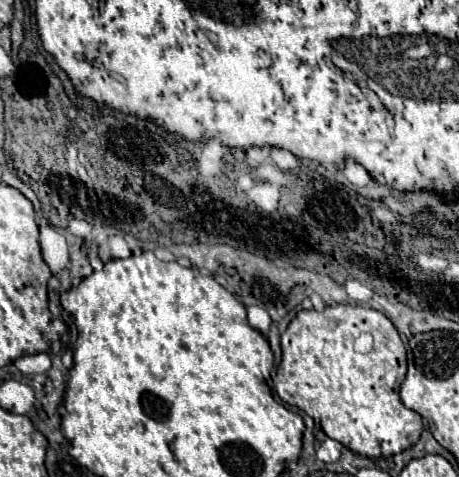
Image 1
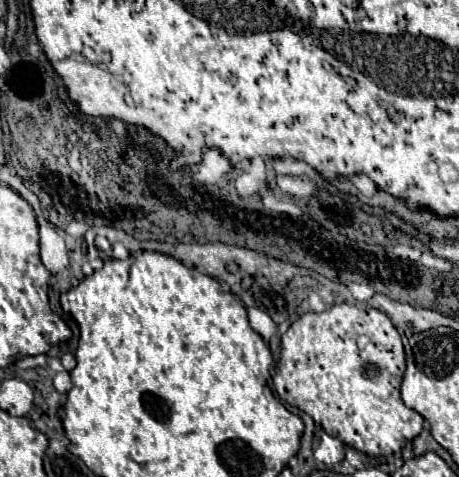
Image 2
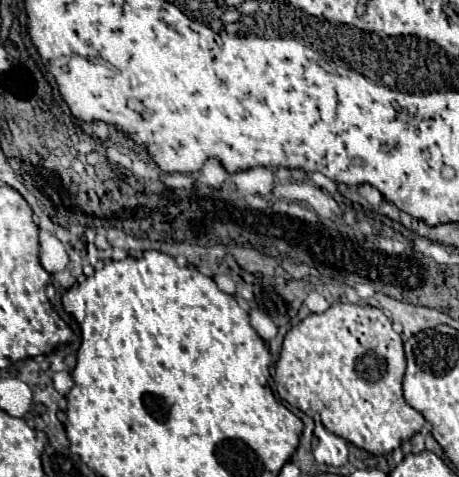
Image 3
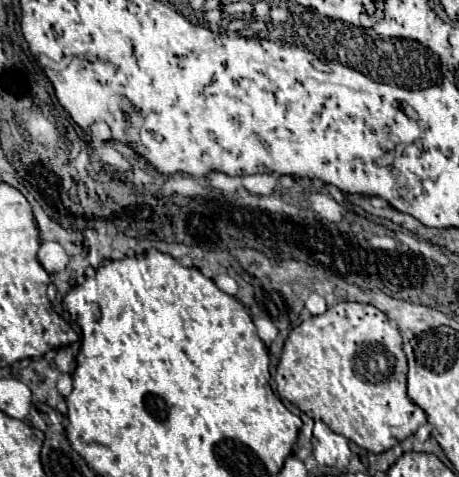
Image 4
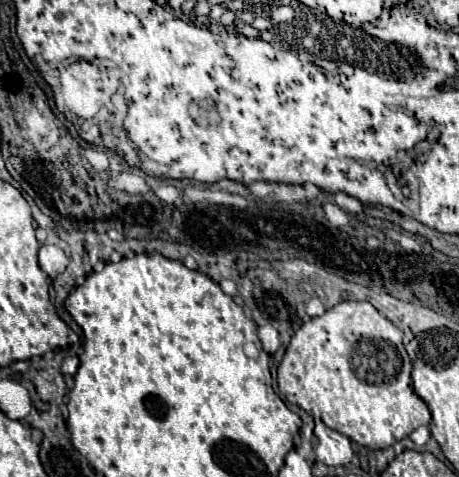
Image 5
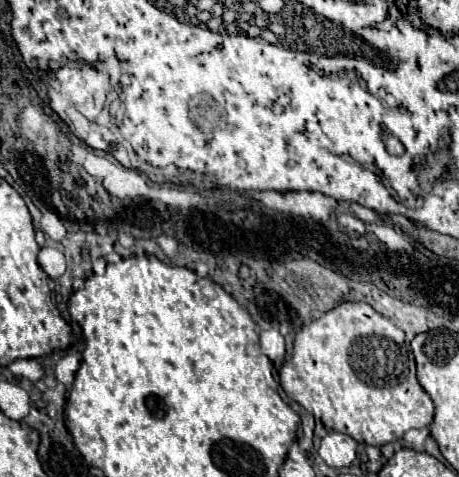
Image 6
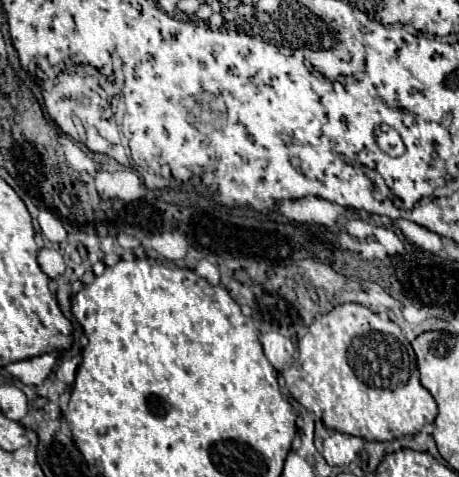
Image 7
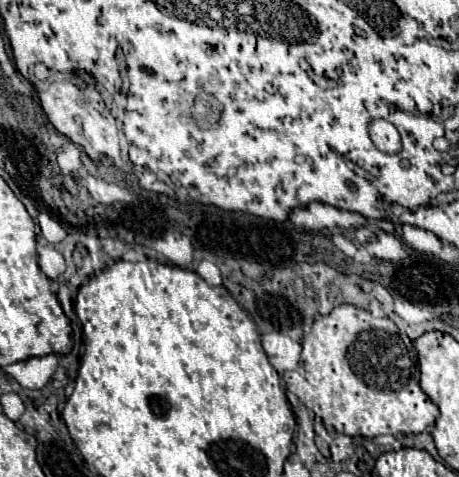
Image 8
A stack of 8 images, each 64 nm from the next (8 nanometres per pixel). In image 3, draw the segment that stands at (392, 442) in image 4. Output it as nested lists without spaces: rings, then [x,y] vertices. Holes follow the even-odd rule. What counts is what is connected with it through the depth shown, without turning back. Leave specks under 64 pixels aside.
[[[332,304],[326,312],[310,314],[288,330],[276,364],[274,382],[278,396],[290,406],[320,420],[330,432],[342,436],[346,442],[380,456],[398,448],[398,442],[410,440],[426,424],[424,416],[404,400],[404,372],[406,358],[402,338],[382,310],[358,304]]]

